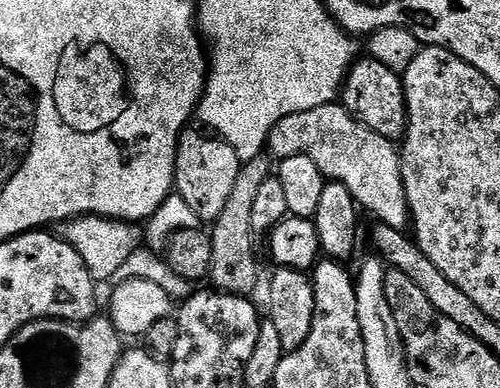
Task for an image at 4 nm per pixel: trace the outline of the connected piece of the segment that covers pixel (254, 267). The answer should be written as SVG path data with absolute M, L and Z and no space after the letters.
M263 156L243 162L240 176L236 176L236 184L232 187L232 196L228 196L224 212L220 212L209 231L212 240L212 268L208 282L213 289L224 294L250 296L258 286L258 250L254 247L256 231L252 228L252 204L256 201L256 195L260 192L264 180L270 177L272 162L269 157Z

